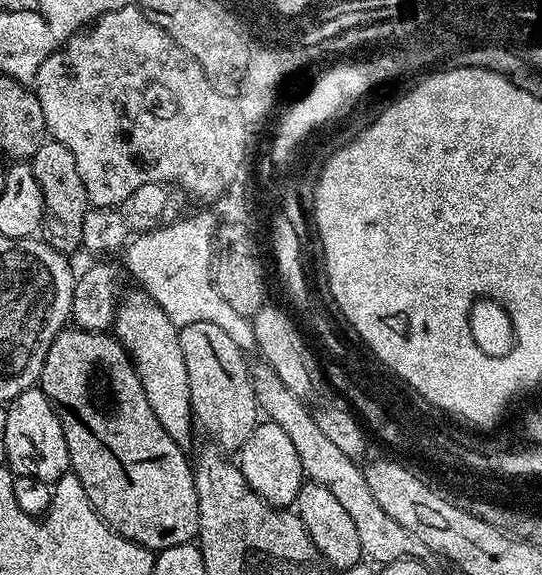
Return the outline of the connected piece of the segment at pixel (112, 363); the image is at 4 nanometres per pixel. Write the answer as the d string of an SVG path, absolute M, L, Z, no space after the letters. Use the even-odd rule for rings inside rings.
M75 325L65 326L63 331L59 331L46 353L46 361L40 370L38 386L44 392L45 397L50 400L56 409L56 415L60 418L62 433L66 437L66 449L68 450L68 462L71 474L82 481L82 489L86 489L86 497L90 497L90 505L100 514L101 519L105 519L116 532L122 537L126 537L131 543L137 543L148 548L153 553L159 553L170 549L174 545L193 542L200 534L200 518L198 517L198 493L196 492L196 476L193 464L190 459L184 456L185 448L175 443L174 438L159 424L154 411L150 409L150 401L147 400L143 391L142 381L139 373L132 362L127 349L116 338L115 334L103 331L84 331Z

